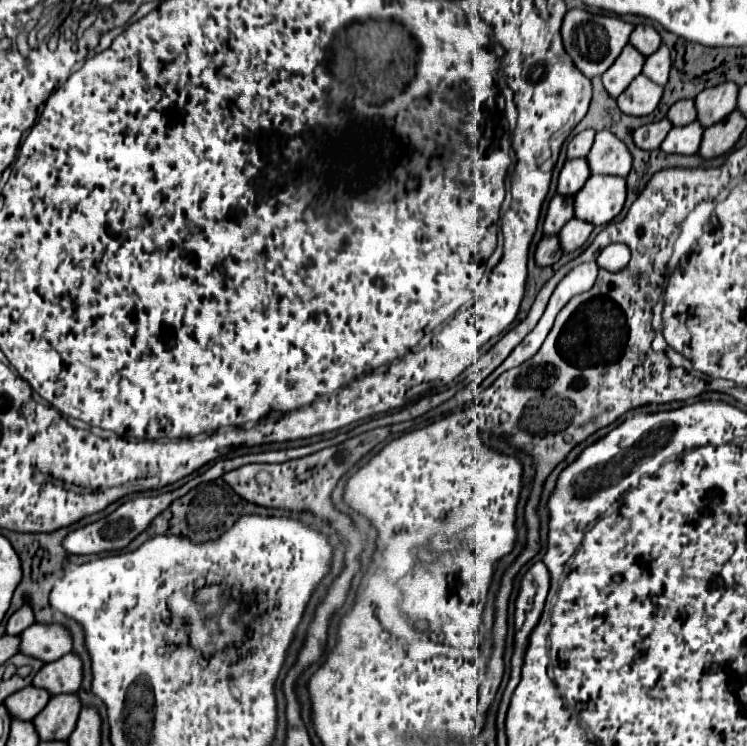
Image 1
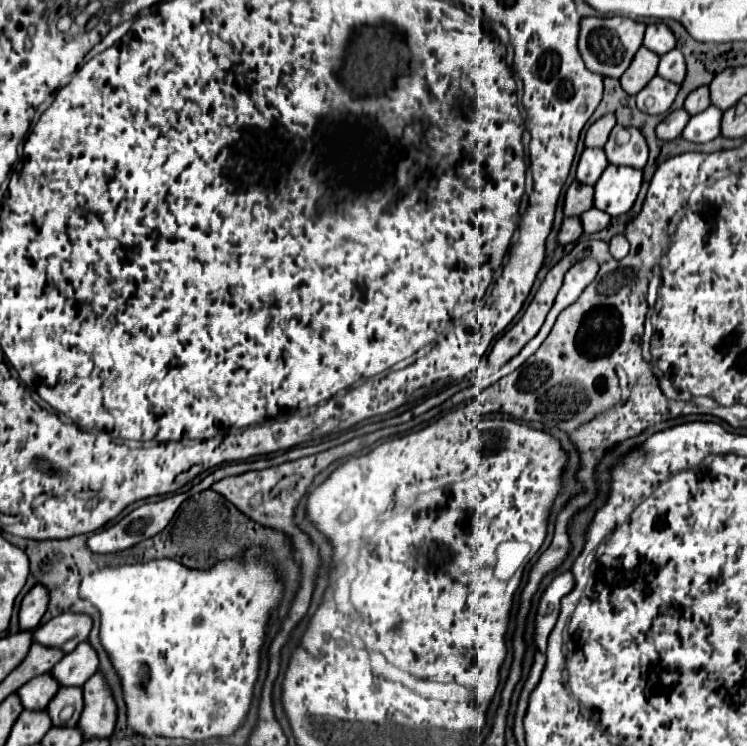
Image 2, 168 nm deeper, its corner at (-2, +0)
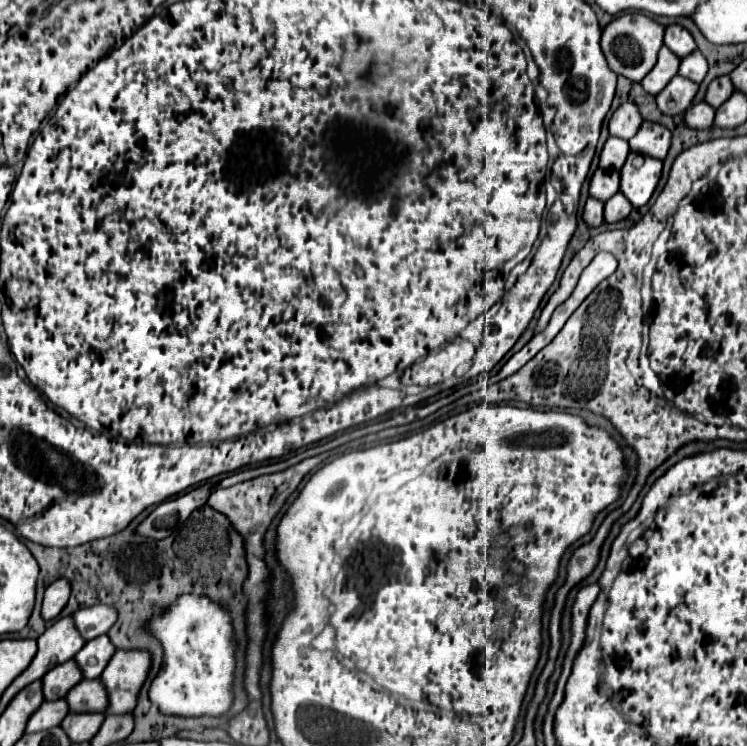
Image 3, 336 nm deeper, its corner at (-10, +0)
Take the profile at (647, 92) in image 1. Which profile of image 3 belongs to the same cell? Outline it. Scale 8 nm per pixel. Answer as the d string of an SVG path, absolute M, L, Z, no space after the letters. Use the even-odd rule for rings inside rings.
M674 76L670 84L664 88L664 92L656 96L656 102L660 112L668 116L676 116L676 114L682 114L692 104L696 92L698 92L696 82L682 76Z

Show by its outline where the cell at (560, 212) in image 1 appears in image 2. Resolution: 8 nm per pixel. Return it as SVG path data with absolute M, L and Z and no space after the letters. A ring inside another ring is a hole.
M572 182L566 192L566 198L564 198L564 216L566 218L580 216L590 206L592 206L592 186Z

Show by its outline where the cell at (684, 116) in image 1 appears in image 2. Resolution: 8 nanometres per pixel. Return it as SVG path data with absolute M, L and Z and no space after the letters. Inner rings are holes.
M708 86L696 88L694 92L690 92L688 98L686 98L686 102L684 102L684 110L686 110L690 116L696 116L698 112L704 112L708 106L710 106Z

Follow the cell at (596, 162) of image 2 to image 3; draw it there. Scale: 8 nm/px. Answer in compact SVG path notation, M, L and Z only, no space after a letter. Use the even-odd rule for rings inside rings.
M610 136L600 154L600 168L622 168L628 152L630 152L630 146L626 140Z

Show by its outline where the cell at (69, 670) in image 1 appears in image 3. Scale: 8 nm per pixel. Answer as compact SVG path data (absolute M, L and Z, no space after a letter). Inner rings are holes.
M104 634L104 636L98 636L98 638L86 642L84 648L74 656L74 660L82 668L84 678L98 678L102 674L102 670L106 668L106 664L110 662L110 658L114 656L114 652L116 652L114 644Z

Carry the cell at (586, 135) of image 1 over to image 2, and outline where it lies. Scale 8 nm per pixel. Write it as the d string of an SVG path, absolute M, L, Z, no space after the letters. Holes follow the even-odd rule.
M606 114L600 120L596 120L584 136L584 146L586 148L602 148L608 140L610 130L614 128L614 124L616 124L616 118L612 114Z

